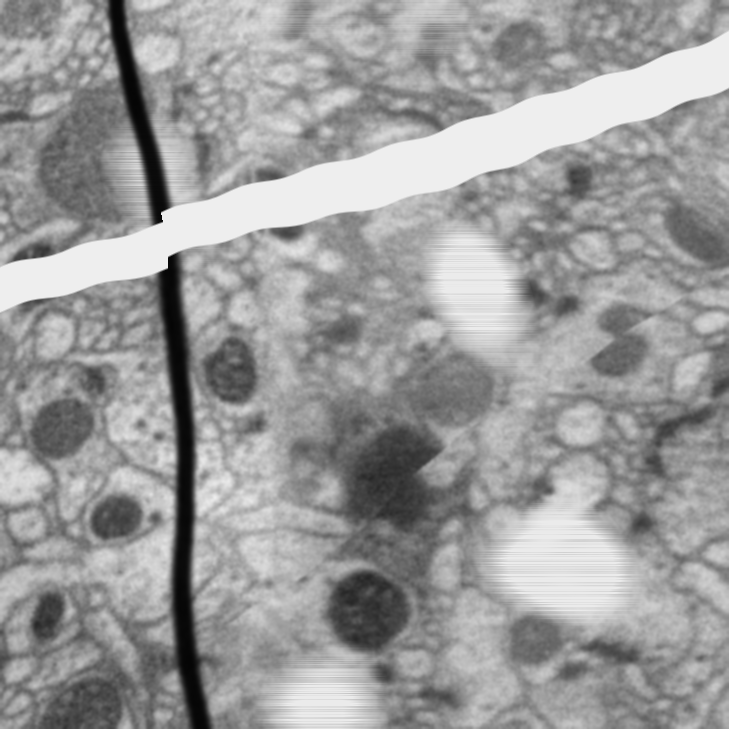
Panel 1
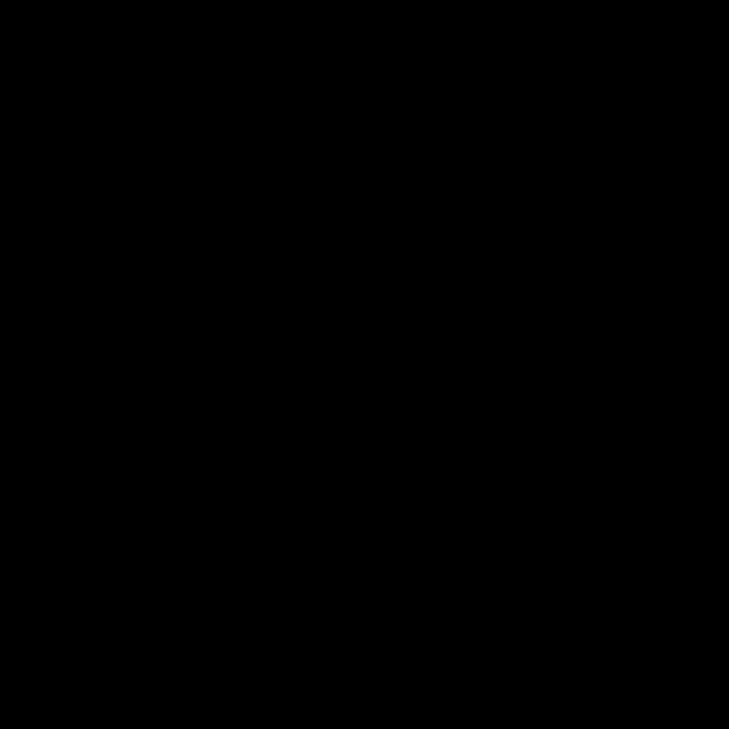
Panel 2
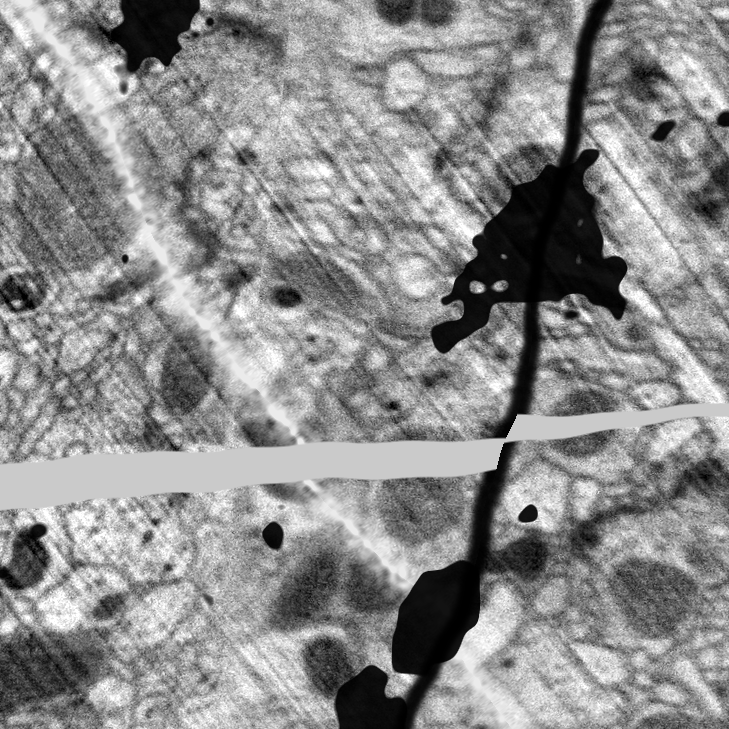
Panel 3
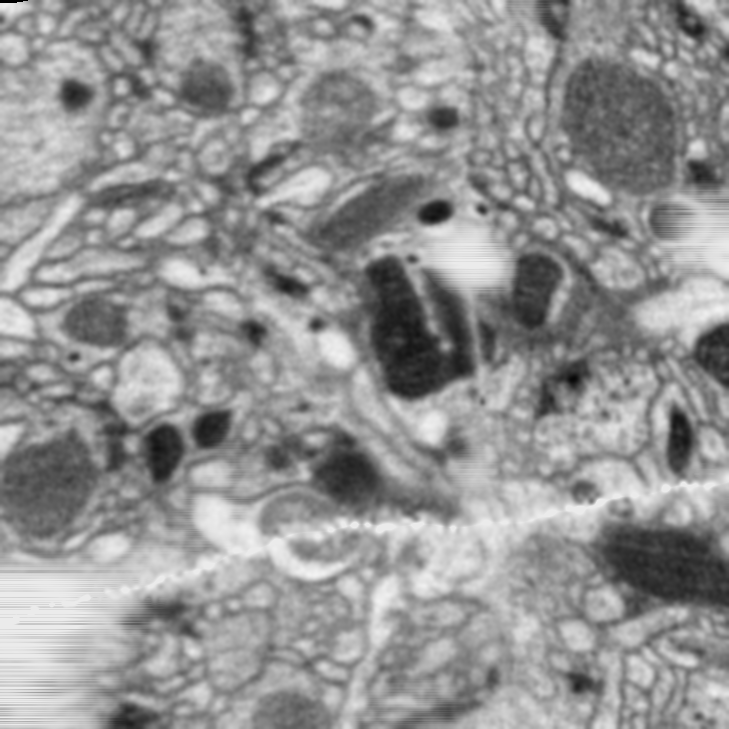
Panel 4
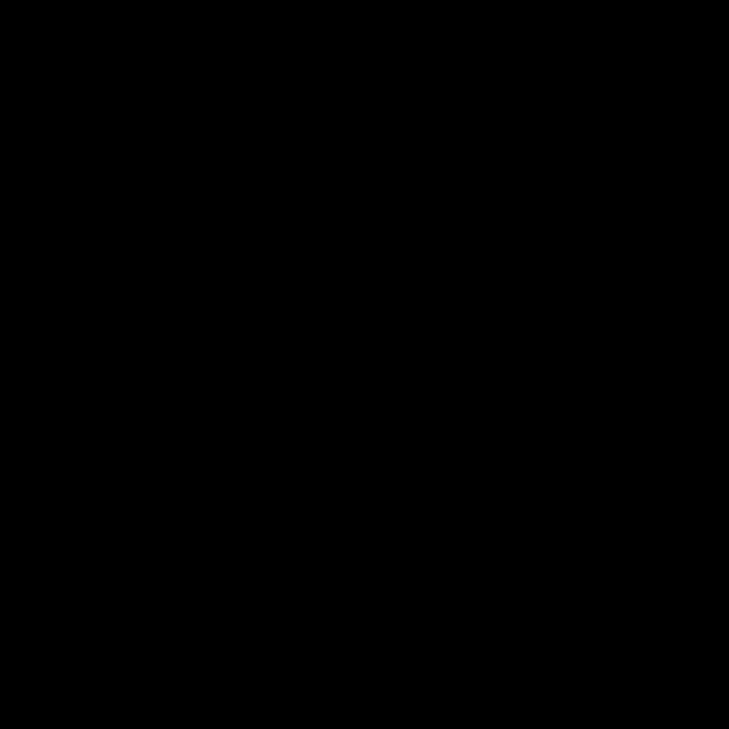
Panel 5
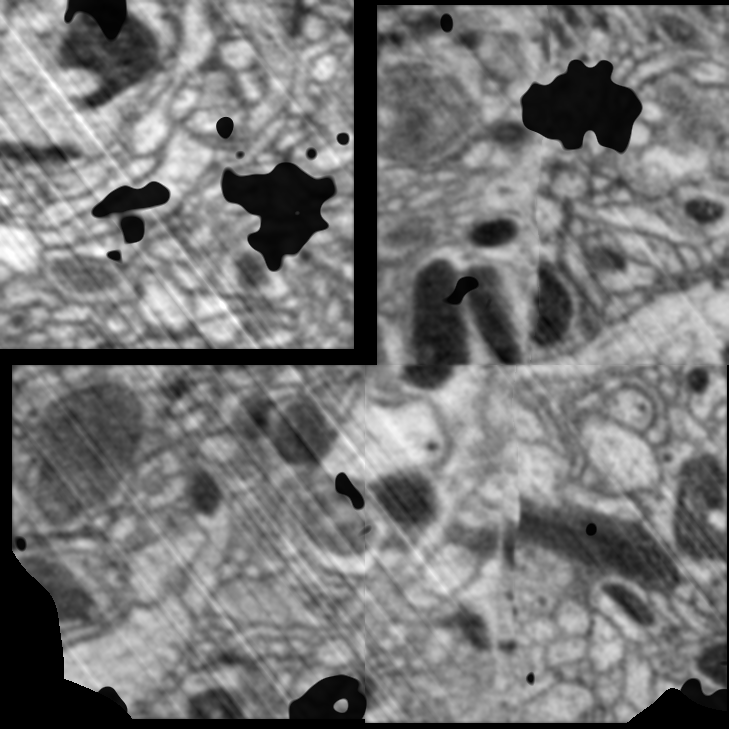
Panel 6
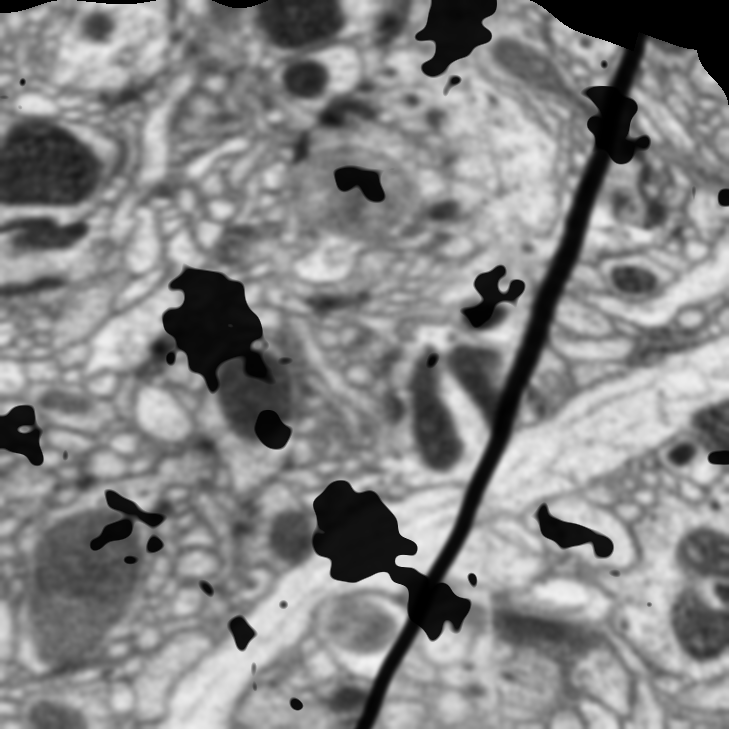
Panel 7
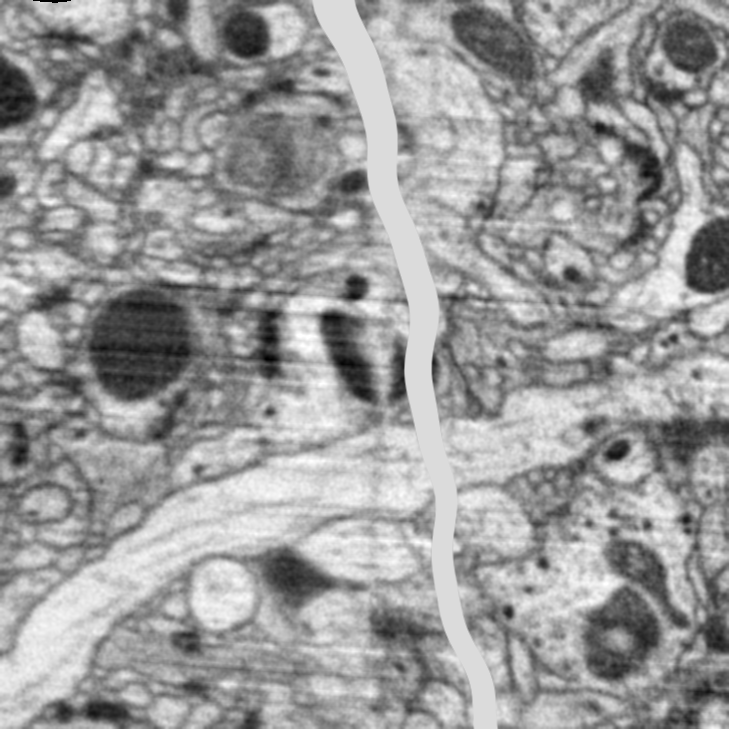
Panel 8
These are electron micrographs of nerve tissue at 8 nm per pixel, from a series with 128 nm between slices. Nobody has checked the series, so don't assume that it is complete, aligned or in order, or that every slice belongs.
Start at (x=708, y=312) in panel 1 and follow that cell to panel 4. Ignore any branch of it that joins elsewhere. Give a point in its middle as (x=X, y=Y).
(x=37, y=298)

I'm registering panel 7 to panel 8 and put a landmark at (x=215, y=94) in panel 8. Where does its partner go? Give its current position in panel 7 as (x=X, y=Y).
(x=278, y=138)

